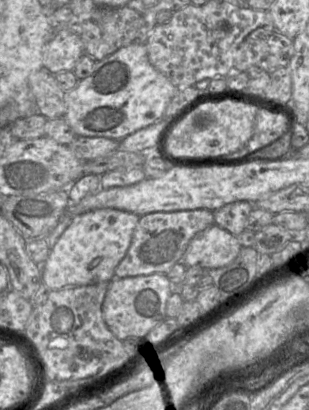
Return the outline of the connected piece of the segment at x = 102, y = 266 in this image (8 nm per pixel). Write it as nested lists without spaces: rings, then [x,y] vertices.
[[[114,208],[95,209],[83,214],[73,215],[71,224],[59,237],[43,264],[42,283],[50,290],[58,290],[64,287],[110,282],[115,278],[115,269],[130,247],[139,219],[140,216],[137,214]]]

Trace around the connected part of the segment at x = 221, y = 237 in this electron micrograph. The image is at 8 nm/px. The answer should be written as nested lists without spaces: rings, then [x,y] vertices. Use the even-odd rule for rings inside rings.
[[[213,224],[192,238],[182,262],[187,267],[221,268],[236,259],[241,247],[237,236]]]

